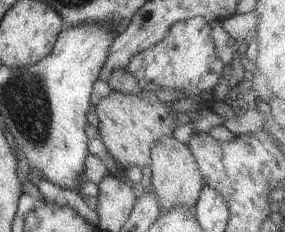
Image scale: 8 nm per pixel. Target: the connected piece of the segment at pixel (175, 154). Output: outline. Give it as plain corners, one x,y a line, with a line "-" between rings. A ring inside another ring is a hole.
171,133
160,137
152,146
151,163
148,166
151,169
152,186
158,197
161,213
182,205
195,207
204,181
198,163
195,157
192,157
187,143
178,141

